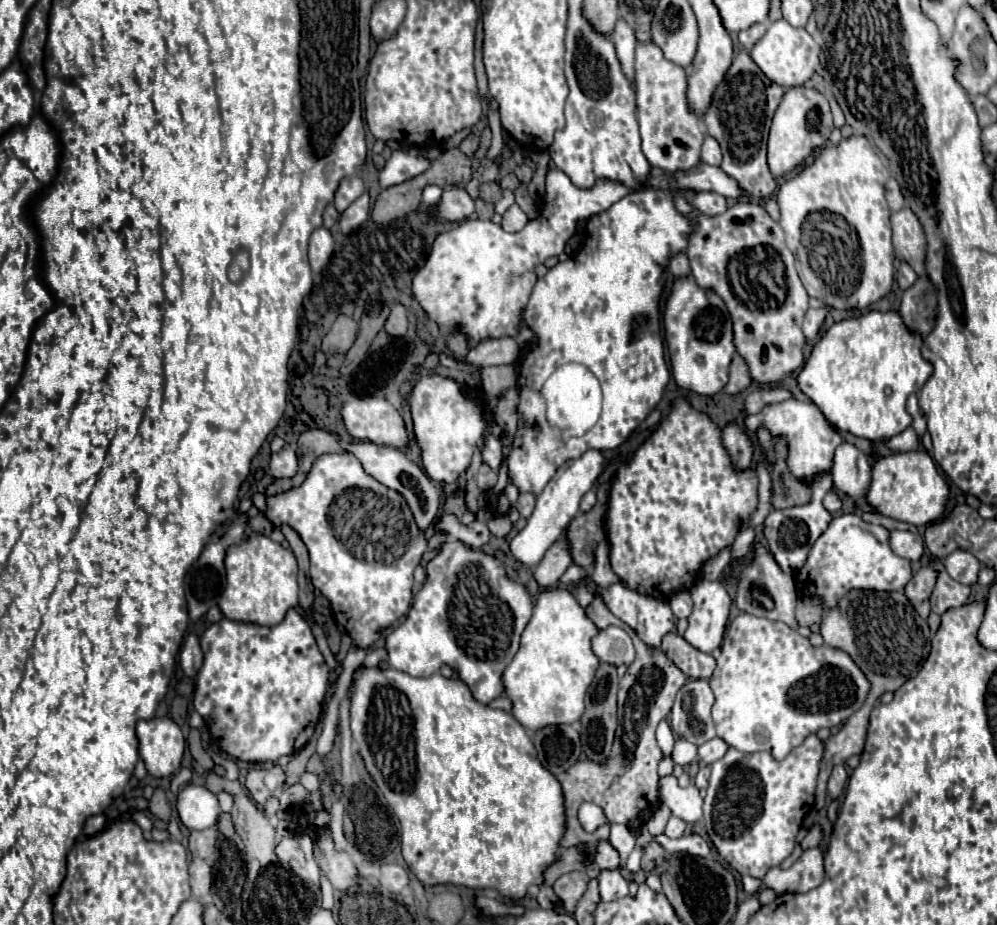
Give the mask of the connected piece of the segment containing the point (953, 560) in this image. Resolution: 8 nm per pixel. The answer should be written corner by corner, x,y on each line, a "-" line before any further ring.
957,549
953,551
951,555
947,555
943,559
943,565
947,569
947,573
963,583
963,585
973,585
977,583
977,573
979,573
979,561
969,553
969,551
963,551
963,549

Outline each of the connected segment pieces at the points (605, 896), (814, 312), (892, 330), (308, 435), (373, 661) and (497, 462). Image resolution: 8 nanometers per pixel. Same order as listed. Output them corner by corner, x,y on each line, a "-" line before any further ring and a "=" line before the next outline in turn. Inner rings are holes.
601,869
599,873
599,895
601,895
601,901
617,901
625,895
629,895
629,889
627,889
627,881
625,877
613,869
=
809,309
805,315
805,323
803,323
803,333
805,337
811,341
817,337
823,321
825,321
825,309
=
869,311
857,319
843,319
835,323
823,339
813,347
809,361
799,373
799,389
821,409
825,419
841,431
849,431
857,437
877,441
889,439
911,425
911,415
905,411
907,397
921,391
929,379
931,365
921,357
921,335
907,331
897,311
=
307,429
299,435
297,441
297,455
299,455
299,469
309,471
313,461
323,453
345,453
339,445
335,433
321,431
321,429
=
373,649
373,651
363,659
363,663
361,663
359,667
375,667
379,661
385,661
385,659
387,659
385,649
=
487,433
485,437
485,445
483,445
483,461
497,473
503,461
503,451
501,451
501,441
497,437
493,437
491,433

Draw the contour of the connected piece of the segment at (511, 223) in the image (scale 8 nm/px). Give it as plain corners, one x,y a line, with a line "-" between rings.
511,205
505,213
503,213
503,229
505,231
511,231
511,233
515,233
515,231
521,231
525,225
527,225
527,215
521,211
521,207
519,205

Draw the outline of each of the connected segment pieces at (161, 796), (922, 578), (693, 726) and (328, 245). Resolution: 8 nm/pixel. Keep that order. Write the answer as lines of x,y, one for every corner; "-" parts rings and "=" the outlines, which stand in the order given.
155,789
151,801
149,801
149,811
163,819
163,821
169,821
169,815
171,815
171,805
165,801
165,791
163,789
=
921,567
913,579
907,583
905,587
905,595
907,599
913,603
913,605
919,605
923,601
929,599
933,587
935,587
935,579
937,579
937,573
931,569
931,567
=
689,679
677,691
671,709
671,729
677,737
683,737
695,745
701,745
715,737
711,719
713,691
707,679
=
317,227
309,237
309,263
313,273
319,273
331,259
333,253
333,237
329,229

